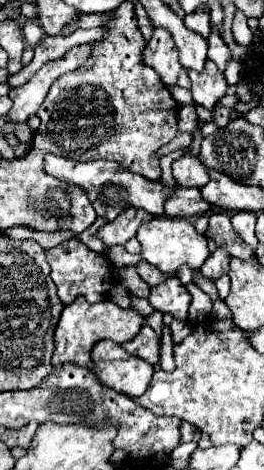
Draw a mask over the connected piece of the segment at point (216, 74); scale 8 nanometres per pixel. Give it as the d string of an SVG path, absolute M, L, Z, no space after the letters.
M207 60L203 74L197 74L195 70L189 70L189 78L191 78L193 100L207 110L213 110L215 104L225 96L225 92L229 88L223 72L211 60Z

